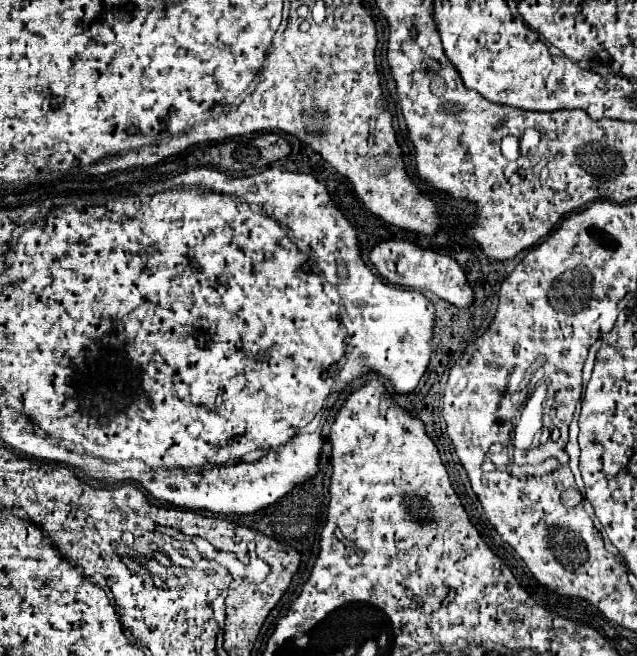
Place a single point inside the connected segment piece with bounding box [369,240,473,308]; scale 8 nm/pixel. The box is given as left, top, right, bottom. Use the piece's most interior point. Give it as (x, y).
(404, 264)

